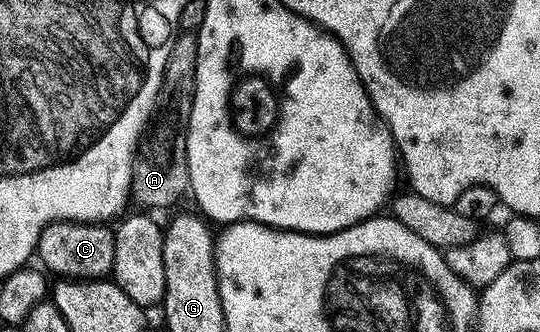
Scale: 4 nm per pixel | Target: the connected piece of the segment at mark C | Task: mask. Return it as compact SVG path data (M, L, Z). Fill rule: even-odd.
M101 221L49 222L40 232L36 258L51 275L66 280L102 280L114 269L114 230Z

